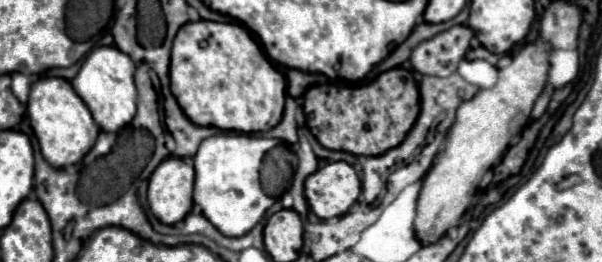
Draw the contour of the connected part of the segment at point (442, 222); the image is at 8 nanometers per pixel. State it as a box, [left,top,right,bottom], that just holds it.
[414,43,550,243]

